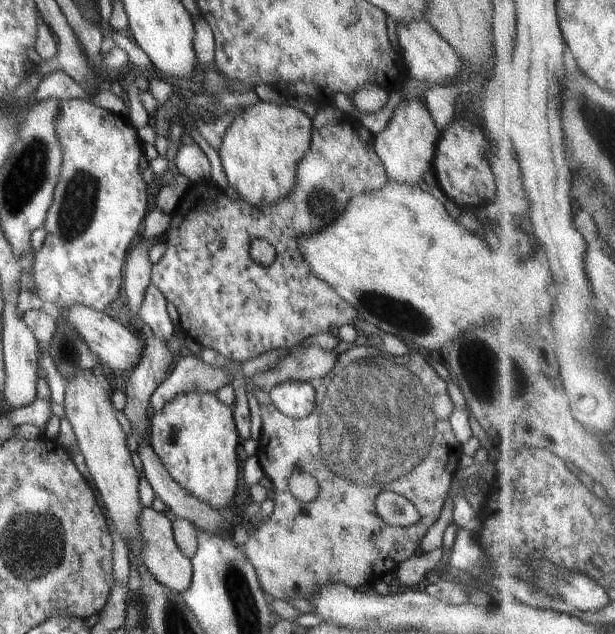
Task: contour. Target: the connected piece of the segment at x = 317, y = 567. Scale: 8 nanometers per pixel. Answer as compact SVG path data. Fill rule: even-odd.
M373 343L369 347L352 344L348 350L337 356L332 370L324 378L314 379L310 383L315 388L315 409L305 419L290 419L285 414L282 414L273 403L260 405L262 430L257 440L256 456L259 458L258 462L265 476L274 482L274 490L271 493L271 497L275 505L274 511L268 520L254 534L249 536L247 542L242 544L240 548L242 548L242 554L254 567L259 583L270 600L290 601L294 598L311 600L314 595L321 591L320 586L324 586L332 581L339 581L340 583L347 584L350 588L357 589L360 586L364 586L364 584L376 583L388 573L394 573L401 562L420 553L422 538L426 536L428 528L438 520L440 510L442 510L444 501L449 493L452 479L465 458L455 446L457 438L449 423L450 415L454 412L455 406L450 399L450 395L448 395L447 381L440 378L438 372L421 355L420 351L408 353L404 360L399 360L397 357L384 353L378 344ZM296 466L311 474L317 480L319 486L317 500L305 503L298 500L290 492L288 479L295 471ZM382 491L392 491L407 498L418 510L421 516L420 523L417 526L410 527L391 527L389 524L386 524L375 511L375 498Z

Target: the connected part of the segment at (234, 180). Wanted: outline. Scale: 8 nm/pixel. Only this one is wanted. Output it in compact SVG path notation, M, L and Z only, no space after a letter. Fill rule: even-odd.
M261 100L258 104L247 107L242 115L230 123L218 150L229 186L238 192L242 201L252 207L266 207L280 199L285 199L295 189L297 166L310 148L313 128L311 118L290 105L276 105Z

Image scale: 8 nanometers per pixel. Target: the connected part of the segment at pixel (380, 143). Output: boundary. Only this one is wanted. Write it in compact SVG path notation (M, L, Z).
M415 97L402 102L395 108L388 126L380 134L374 136L374 150L381 158L383 169L389 180L394 179L399 183L416 185L422 174L432 169L440 137L441 130L436 127L434 118L426 107L426 102L424 104L421 98Z

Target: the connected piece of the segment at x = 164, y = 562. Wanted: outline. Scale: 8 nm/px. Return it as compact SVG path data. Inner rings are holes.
M144 507L137 516L141 538L141 560L155 581L169 591L184 592L191 585L193 568L191 559L187 559L177 547L173 537L173 528L166 512L158 512L152 507Z

